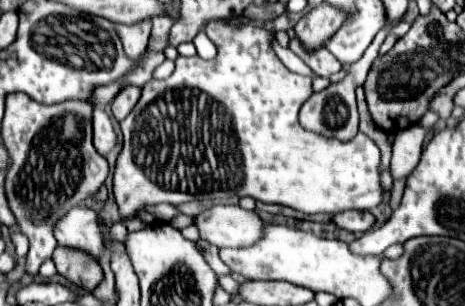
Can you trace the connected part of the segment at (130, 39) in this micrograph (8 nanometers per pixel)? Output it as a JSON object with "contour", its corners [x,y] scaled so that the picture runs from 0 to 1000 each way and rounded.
{"contour":[[[292,72],[292,85],[245,78],[245,92],[249,92],[249,105],[267,144],[267,170],[280,190],[297,190],[314,163],[323,98],[327,98],[327,72]]]}

